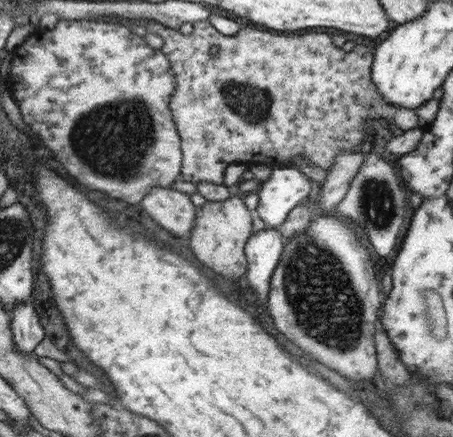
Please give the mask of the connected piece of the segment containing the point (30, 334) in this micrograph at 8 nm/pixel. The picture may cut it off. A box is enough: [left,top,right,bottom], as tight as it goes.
[11,302,44,353]

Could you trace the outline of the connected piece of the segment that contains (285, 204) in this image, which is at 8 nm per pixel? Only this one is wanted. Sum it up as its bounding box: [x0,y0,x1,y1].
[257,166,309,226]

